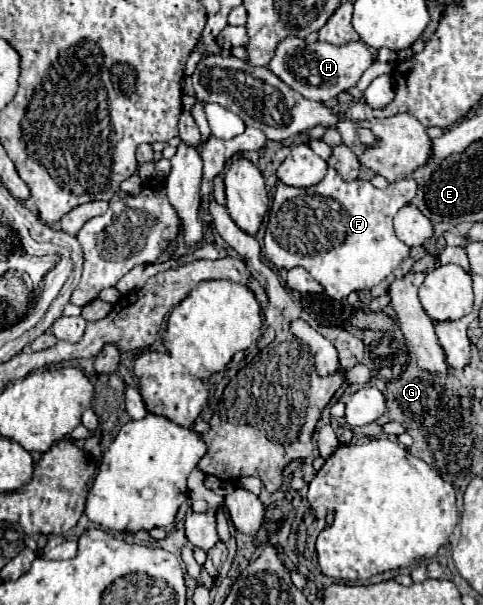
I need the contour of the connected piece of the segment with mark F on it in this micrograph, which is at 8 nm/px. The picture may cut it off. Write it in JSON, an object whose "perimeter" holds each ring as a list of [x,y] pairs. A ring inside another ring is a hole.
{"perimeter":[[[328,168],[324,180],[310,188],[294,188],[278,182],[264,236],[266,258],[276,268],[290,270],[294,266],[302,266],[324,286],[324,292],[334,300],[342,300],[350,292],[372,288],[390,272],[394,272],[410,254],[410,248],[396,236],[392,220],[396,212],[416,196],[416,190],[418,184],[414,178],[402,178],[380,190],[374,188],[368,180],[346,182],[334,168]]]}

